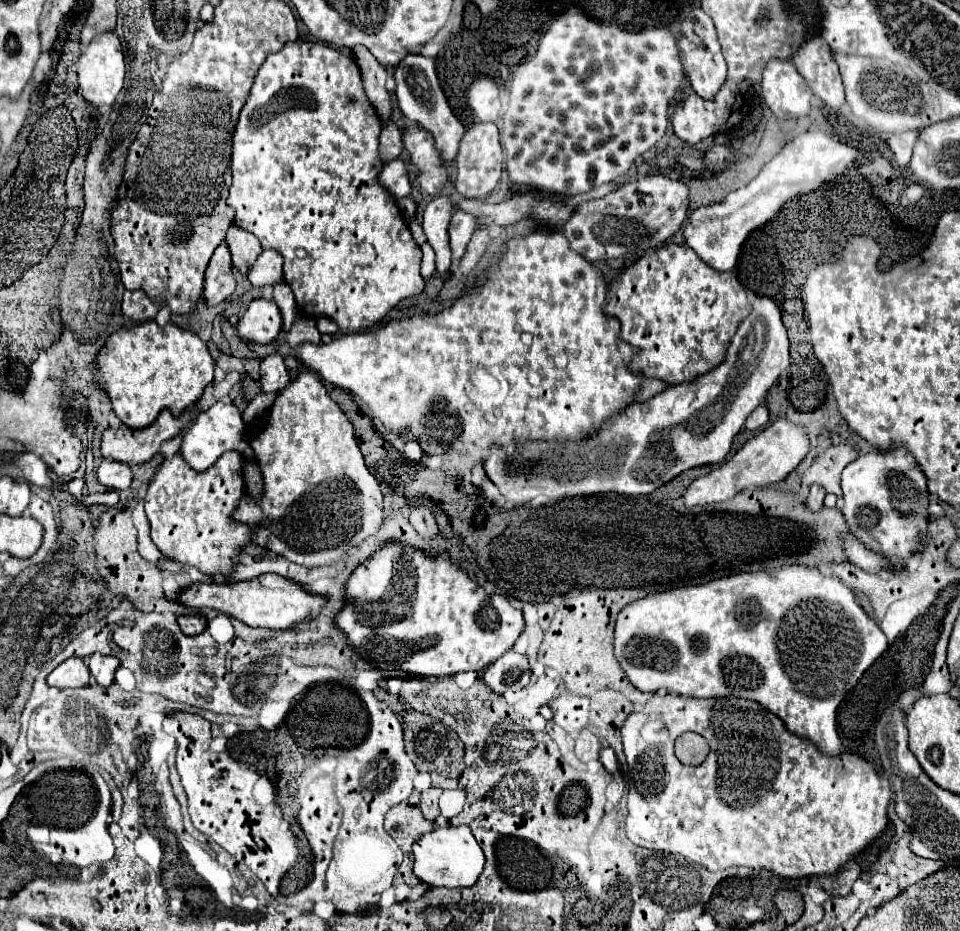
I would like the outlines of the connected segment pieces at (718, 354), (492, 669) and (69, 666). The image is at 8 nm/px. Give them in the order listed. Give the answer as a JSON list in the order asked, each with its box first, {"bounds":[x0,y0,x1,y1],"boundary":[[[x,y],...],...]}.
[{"bounds":[603,245,751,387],"boundary":[[[663,245],[663,247],[659,247],[655,253],[643,255],[643,257],[641,257],[639,261],[635,261],[633,265],[629,265],[629,267],[625,267],[625,269],[621,269],[621,271],[615,273],[615,277],[613,277],[611,283],[607,285],[607,297],[605,297],[605,301],[603,301],[603,311],[605,311],[609,317],[619,319],[619,323],[621,323],[621,333],[619,333],[621,339],[623,339],[625,343],[629,343],[631,347],[637,349],[637,355],[635,355],[635,357],[631,359],[631,363],[629,363],[631,371],[633,371],[633,373],[641,373],[645,379],[659,379],[659,381],[667,383],[669,387],[673,387],[673,385],[679,385],[679,383],[685,383],[685,381],[693,381],[693,379],[701,377],[703,373],[713,371],[715,367],[719,367],[719,365],[725,361],[725,351],[727,351],[727,347],[729,347],[729,343],[731,343],[731,339],[733,339],[739,323],[741,323],[741,321],[747,317],[747,313],[751,311],[751,305],[749,305],[747,291],[745,291],[745,287],[741,285],[741,281],[737,279],[735,272],[725,271],[725,273],[721,273],[721,271],[709,269],[709,267],[693,253],[693,249],[687,249],[685,245]]]},{"bounds":[485,651,527,693],"boundary":[[[507,651],[485,669],[485,683],[495,693],[505,693],[507,689],[521,689],[527,683],[523,681],[525,669],[527,669],[527,657],[515,651]]]},{"bounds":[47,657,89,689],"boundary":[[[71,657],[67,661],[63,661],[61,665],[57,665],[49,677],[47,677],[47,683],[51,687],[57,687],[57,689],[67,689],[67,687],[85,687],[89,683],[89,669],[87,665],[83,663],[83,659],[79,657]]]}]

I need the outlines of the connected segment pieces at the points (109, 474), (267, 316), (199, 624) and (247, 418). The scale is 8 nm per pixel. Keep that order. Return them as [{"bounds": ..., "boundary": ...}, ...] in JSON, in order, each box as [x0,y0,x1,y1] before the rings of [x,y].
[{"bounds":[97,461,131,489],"boundary":[[[103,461],[97,467],[97,481],[107,489],[127,489],[131,485],[131,469],[117,461]]]},{"bounds":[237,299,283,343],"boundary":[[[255,299],[239,319],[237,335],[243,341],[273,343],[279,337],[281,329],[283,329],[283,319],[275,301]]]},{"bounds":[177,615,207,635],"boundary":[[[181,615],[177,621],[185,635],[199,635],[207,629],[207,619],[203,615]]]},{"bounds":[242,393,277,424],"boundary":[[[259,393],[247,406],[244,413],[242,414],[243,421],[247,424],[251,422],[258,414],[268,410],[274,403],[277,397],[277,393]]]}]

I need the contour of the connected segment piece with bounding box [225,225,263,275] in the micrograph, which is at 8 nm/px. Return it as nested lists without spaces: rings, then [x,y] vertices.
[[[231,225],[227,229],[227,237],[225,237],[225,243],[231,251],[231,259],[233,259],[233,265],[243,273],[247,275],[249,267],[251,267],[251,261],[255,261],[259,257],[259,253],[263,251],[257,237],[251,235],[249,231],[245,229],[239,229],[237,225]]]

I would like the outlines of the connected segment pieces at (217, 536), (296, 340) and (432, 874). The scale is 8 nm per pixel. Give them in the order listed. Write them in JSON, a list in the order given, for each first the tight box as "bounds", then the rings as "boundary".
[{"bounds":[145,451,251,577],"boundary":[[[237,451],[223,453],[223,457],[219,457],[219,461],[215,461],[215,465],[211,465],[211,469],[207,469],[205,473],[195,473],[179,453],[173,459],[165,459],[159,465],[145,495],[145,513],[151,523],[153,543],[163,555],[181,565],[197,567],[209,577],[213,577],[215,573],[231,573],[235,567],[235,557],[241,555],[241,547],[251,543],[251,531],[247,529],[247,525],[231,519],[231,513],[239,505],[243,493],[243,457]]]},{"bounds":[285,317,321,347],"boundary":[[[297,317],[291,325],[291,329],[285,335],[285,341],[295,347],[301,343],[321,343],[321,333],[315,325],[315,321],[303,321],[303,317]]]},{"bounds":[413,827,485,887],"boundary":[[[435,827],[413,845],[413,873],[429,887],[471,887],[485,865],[485,855],[469,827]]]}]

